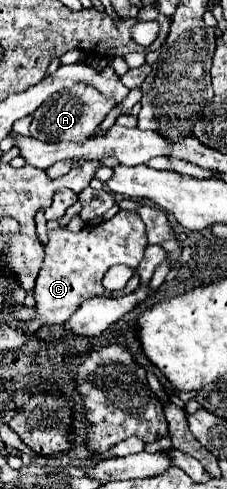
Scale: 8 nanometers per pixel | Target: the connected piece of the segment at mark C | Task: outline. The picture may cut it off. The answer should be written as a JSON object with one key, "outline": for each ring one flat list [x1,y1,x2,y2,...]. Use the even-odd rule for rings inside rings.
{"outline":[[119,211,113,219,99,223,99,225,83,227,77,233,71,233,65,227,49,231,49,243,45,245,45,259,37,275,37,283,33,287,37,317,33,317,31,321,21,321,17,329,27,335,33,335,41,327,63,325,85,299,121,297,121,295,135,291,139,285,139,275,133,275,127,281,125,289,121,291,107,291,101,285,101,279,107,273,107,269,117,263,137,269,145,247,147,247,145,225,135,211]]}

